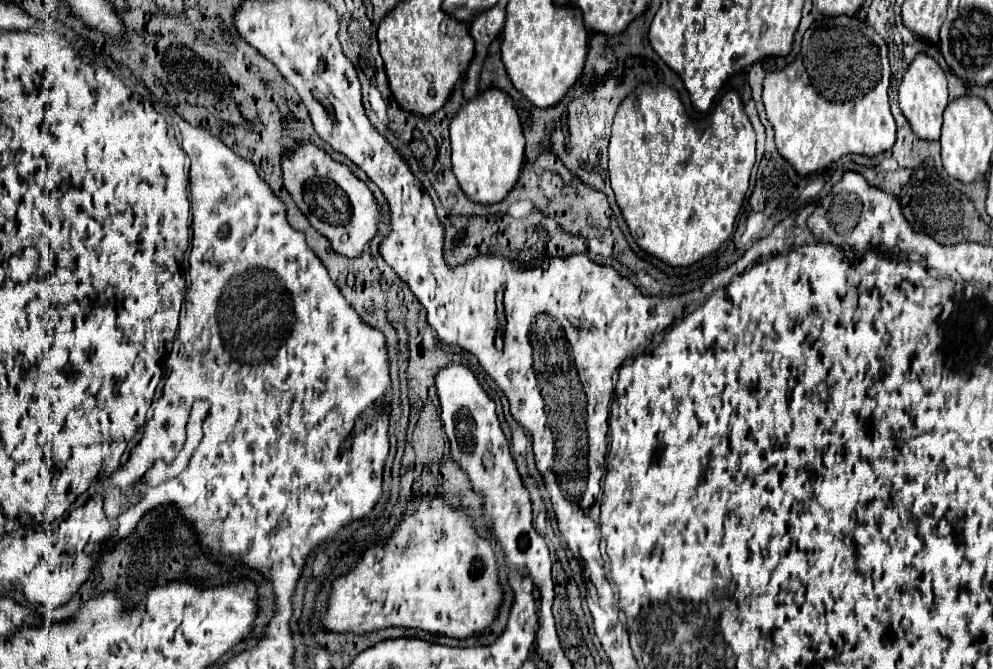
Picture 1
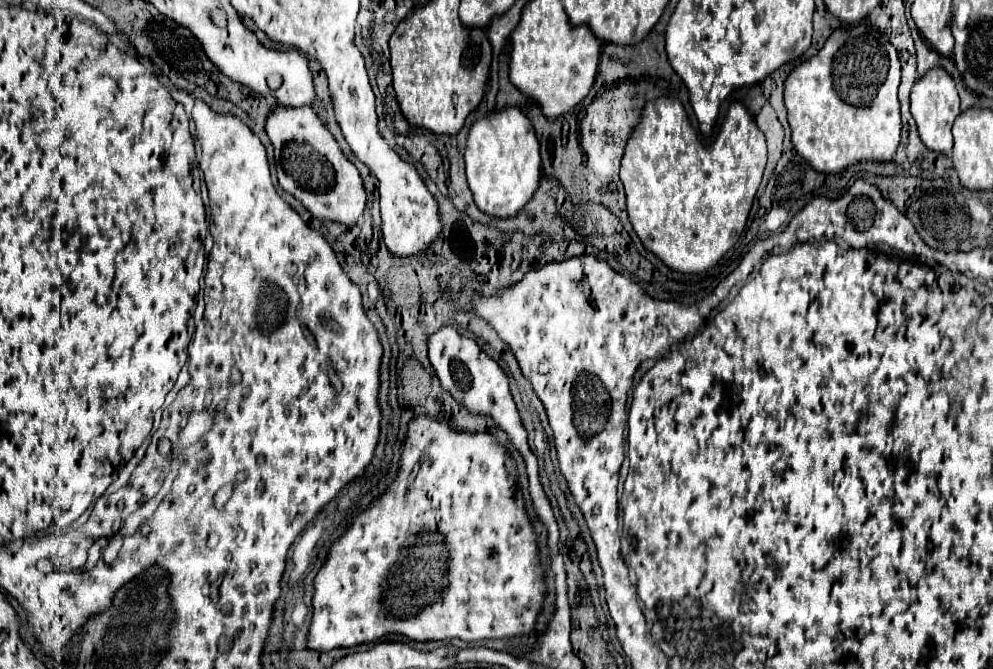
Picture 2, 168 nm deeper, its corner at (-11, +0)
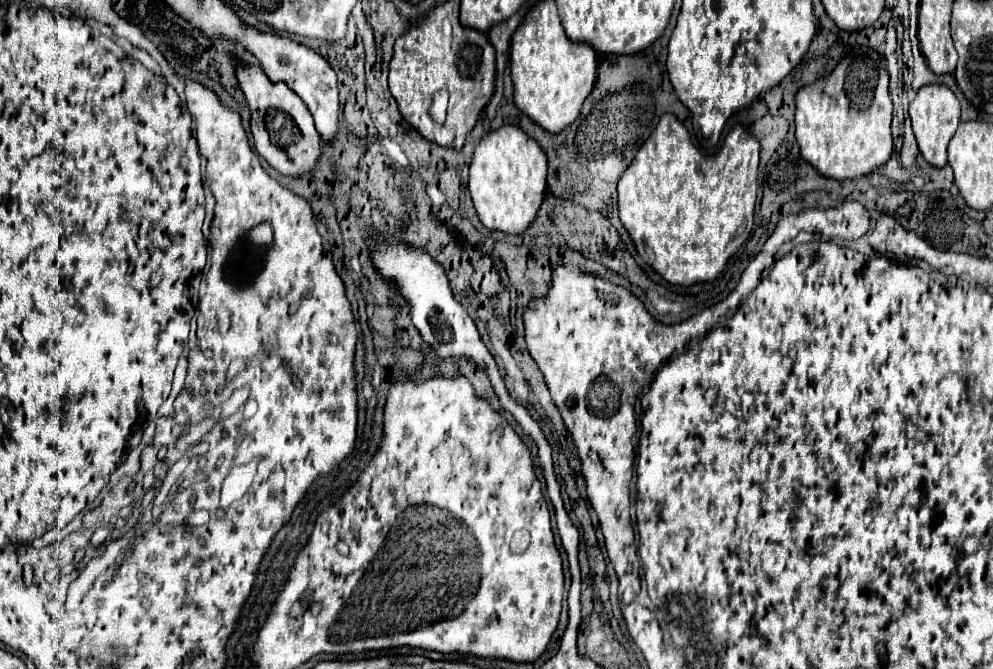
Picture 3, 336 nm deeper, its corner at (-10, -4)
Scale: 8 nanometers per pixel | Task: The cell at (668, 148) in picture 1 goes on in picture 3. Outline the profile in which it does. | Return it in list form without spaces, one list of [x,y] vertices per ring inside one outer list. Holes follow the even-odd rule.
[[[672,113],[660,117],[656,129],[638,149],[634,161],[618,181],[618,215],[630,233],[638,255],[668,283],[688,287],[714,281],[738,247],[748,239],[758,197],[758,155],[760,143],[740,125],[726,135],[724,147],[718,153],[702,155],[690,141],[688,129]]]

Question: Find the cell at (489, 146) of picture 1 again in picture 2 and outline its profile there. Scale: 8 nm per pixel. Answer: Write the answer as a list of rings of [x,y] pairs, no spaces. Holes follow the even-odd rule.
[[[505,107],[477,119],[467,137],[465,167],[477,207],[493,217],[513,217],[533,197],[541,179],[539,139],[527,115],[519,107]]]

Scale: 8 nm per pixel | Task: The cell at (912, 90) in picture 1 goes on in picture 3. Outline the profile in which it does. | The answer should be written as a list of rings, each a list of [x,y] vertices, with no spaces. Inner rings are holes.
[[[924,85],[910,103],[910,121],[922,157],[934,167],[944,167],[948,163],[946,161],[948,141],[952,139],[960,123],[960,103],[956,95],[946,85]]]

